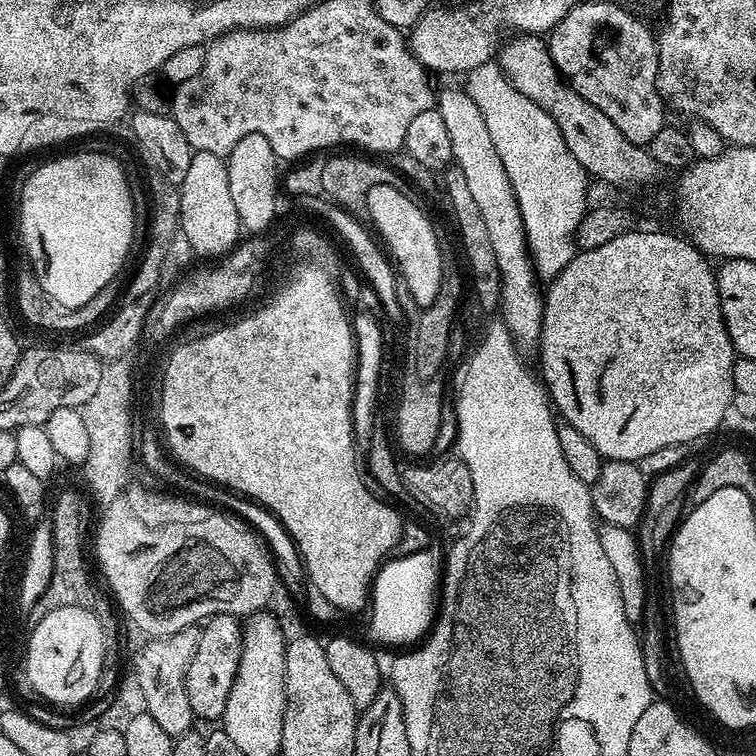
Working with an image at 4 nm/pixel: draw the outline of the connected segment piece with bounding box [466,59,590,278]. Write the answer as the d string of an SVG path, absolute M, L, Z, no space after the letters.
M495 59L486 61L482 66L474 66L466 74L466 90L478 102L478 110L486 118L486 127L490 129L490 139L494 141L494 150L498 150L498 158L502 158L502 166L506 166L506 178L510 178L510 186L514 186L514 198L518 200L518 210L522 214L524 236L528 239L528 250L532 253L532 263L536 265L536 275L540 278L553 278L571 262L578 249L576 231L578 222L589 210L588 184L590 177L582 166L578 166L578 158L570 154L570 146L566 146L566 138L558 130L558 122L534 102L522 94L511 84L499 63Z

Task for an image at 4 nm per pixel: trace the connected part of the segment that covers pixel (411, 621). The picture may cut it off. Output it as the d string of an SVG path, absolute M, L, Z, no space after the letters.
M432 542L422 551L404 556L397 555L381 565L370 593L371 643L402 648L421 641L431 631L444 568L444 550L437 544Z

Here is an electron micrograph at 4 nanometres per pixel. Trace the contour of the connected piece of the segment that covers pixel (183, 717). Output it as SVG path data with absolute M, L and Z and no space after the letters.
M192 625L184 627L172 637L155 637L154 646L146 648L138 660L140 684L148 684L148 690L144 692L148 698L146 712L150 718L154 718L154 722L158 722L158 726L162 726L162 730L166 730L166 734L174 738L191 732L194 728L194 715L187 693L185 674L195 651L198 650L202 629L201 625Z

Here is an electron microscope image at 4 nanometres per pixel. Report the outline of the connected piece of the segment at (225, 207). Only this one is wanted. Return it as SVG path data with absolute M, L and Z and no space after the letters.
M193 152L190 158L190 171L178 186L180 197L180 229L189 240L197 257L221 258L242 240L242 229L238 209L230 194L230 174L228 161L218 154Z

